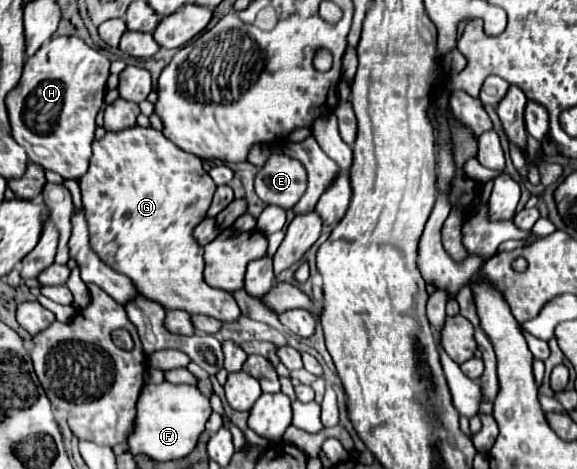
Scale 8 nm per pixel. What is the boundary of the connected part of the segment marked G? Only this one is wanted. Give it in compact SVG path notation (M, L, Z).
M130 126L120 132L106 132L104 138L92 142L92 160L88 172L80 178L82 204L90 230L90 246L98 258L112 270L128 276L138 294L162 304L168 310L186 310L190 314L206 314L222 322L234 322L240 308L230 292L212 288L204 282L202 246L194 238L194 228L206 218L216 184L204 170L200 158L178 150L162 132L154 128Z

